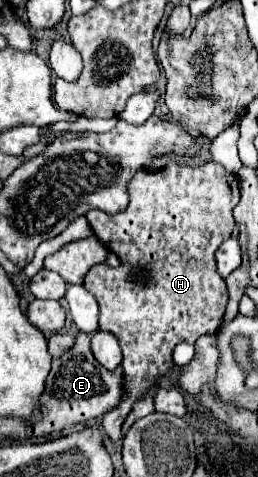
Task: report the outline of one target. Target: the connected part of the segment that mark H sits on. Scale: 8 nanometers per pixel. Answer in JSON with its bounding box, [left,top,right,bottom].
[84,162,240,446]

